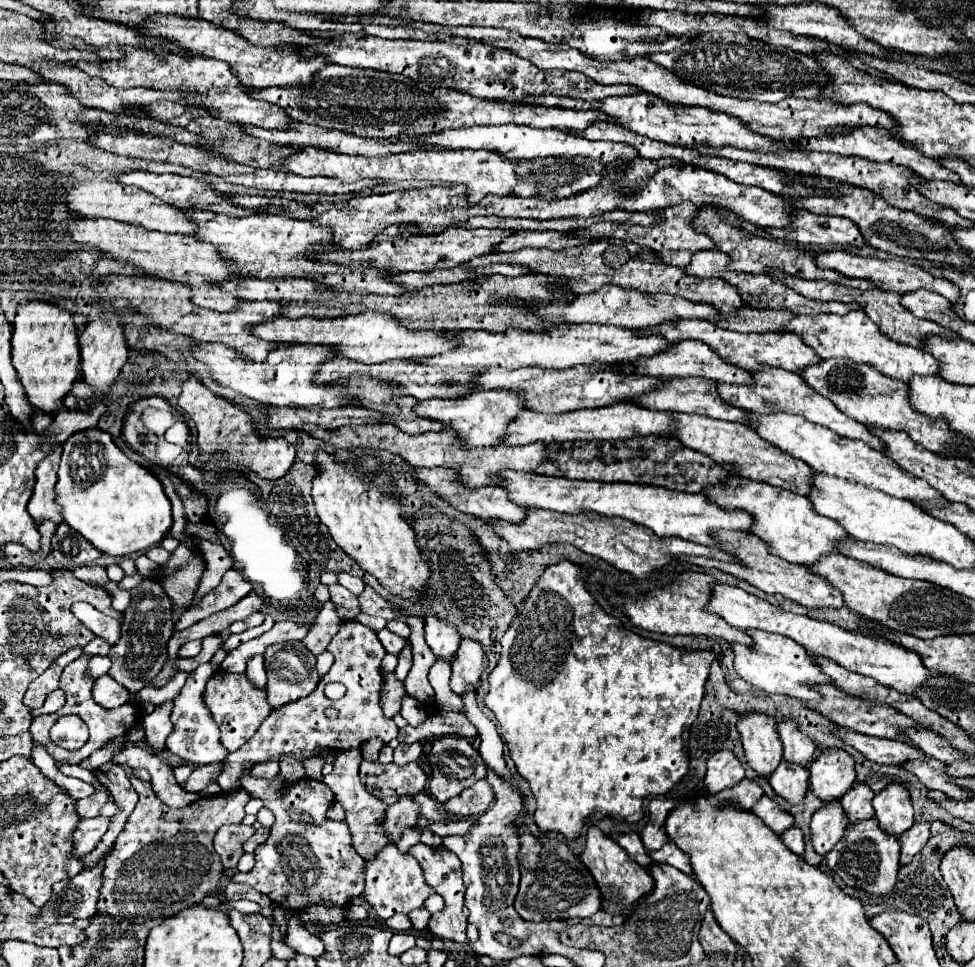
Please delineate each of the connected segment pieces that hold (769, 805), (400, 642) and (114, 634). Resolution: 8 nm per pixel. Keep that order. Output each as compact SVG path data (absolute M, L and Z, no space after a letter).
M763 795L757 803L755 803L755 807L751 809L757 817L761 817L763 819L763 823L769 827L769 829L773 829L775 833L785 833L787 829L791 829L793 827L793 823L795 823L795 819L793 819L793 815L789 815L777 801L773 801L771 797L767 797L767 795Z
M387 627L381 629L381 631L377 633L377 637L379 637L379 641L383 643L383 647L387 649L387 653L399 653L399 651L403 649L403 645L407 643L403 637L391 633Z
M75 603L71 607L73 615L83 623L87 625L95 635L107 639L109 645L115 645L117 643L117 637L121 635L121 621L115 619L115 617L107 616L91 607L89 603Z

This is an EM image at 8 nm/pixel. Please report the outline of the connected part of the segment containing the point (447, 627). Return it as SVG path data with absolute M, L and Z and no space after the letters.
M427 613L425 615L425 641L437 657L451 661L453 653L459 649L461 637L457 633L457 627L451 621L439 619L437 615Z

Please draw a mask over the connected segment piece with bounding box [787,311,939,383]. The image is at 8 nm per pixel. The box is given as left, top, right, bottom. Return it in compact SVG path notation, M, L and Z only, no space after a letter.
M849 311L847 315L805 315L805 317L797 315L787 325L787 331L801 335L805 339L805 343L811 345L821 359L843 357L843 359L851 359L855 363L867 363L867 365L875 367L879 373L883 373L891 379L905 381L905 383L909 383L915 375L923 375L923 377L939 375L939 361L933 355L889 339L861 311Z

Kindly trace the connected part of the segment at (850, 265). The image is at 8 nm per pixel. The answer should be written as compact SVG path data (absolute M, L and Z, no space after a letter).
M829 251L829 253L819 253L817 255L817 265L827 267L827 269L835 269L847 277L857 277L857 279L871 279L877 285L881 285L883 289L891 289L891 291L899 291L899 293L909 293L909 291L917 291L917 289L925 289L925 291L933 291L939 293L943 297L947 297L951 303L959 301L959 287L947 279L939 279L933 277L931 273L927 273L925 269L905 263L905 261L897 261L897 259L875 259L875 257L857 257L851 255L849 251Z

